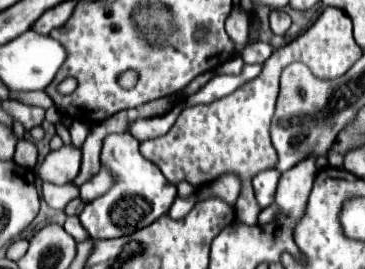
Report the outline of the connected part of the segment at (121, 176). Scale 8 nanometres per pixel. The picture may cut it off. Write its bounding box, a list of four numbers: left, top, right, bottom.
[79,134,177,240]

